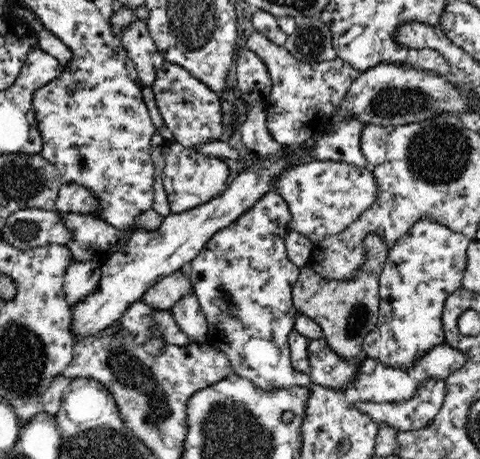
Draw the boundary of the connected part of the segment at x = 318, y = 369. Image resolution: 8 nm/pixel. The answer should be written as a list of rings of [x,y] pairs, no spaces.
[[[323,337],[310,341],[307,354],[309,354],[310,365],[307,374],[310,376],[311,384],[344,392],[348,383],[355,385],[358,362],[349,363],[337,356],[327,346],[327,341]]]

